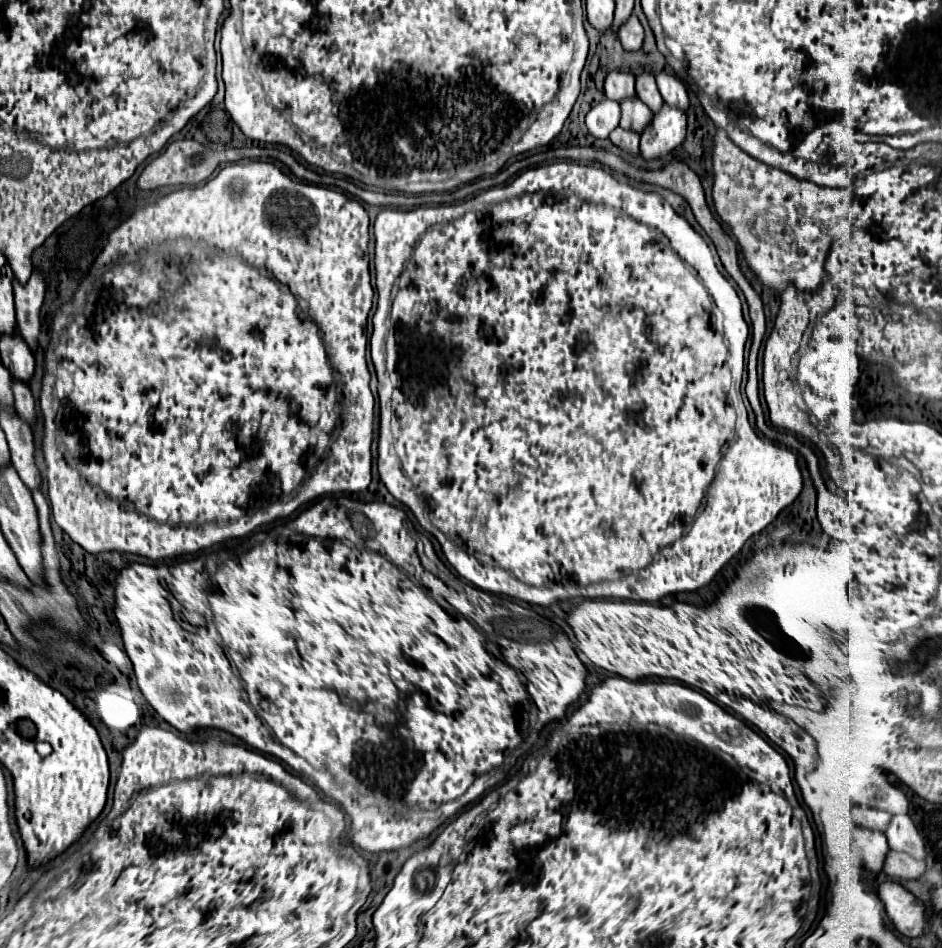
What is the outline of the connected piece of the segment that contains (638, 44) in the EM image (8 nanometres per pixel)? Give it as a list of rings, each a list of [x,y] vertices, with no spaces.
[[[636,15],[630,17],[630,21],[626,21],[620,31],[618,31],[618,39],[622,43],[622,47],[626,51],[640,51],[642,49],[642,43],[644,43],[644,29],[638,21]]]

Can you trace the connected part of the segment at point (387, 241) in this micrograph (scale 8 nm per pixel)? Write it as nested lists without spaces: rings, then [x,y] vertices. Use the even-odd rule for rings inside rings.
[[[558,161],[552,165],[542,165],[536,169],[524,171],[508,185],[492,187],[478,197],[464,201],[460,205],[438,205],[438,207],[414,207],[414,209],[384,209],[378,213],[374,221],[374,269],[376,269],[376,289],[378,289],[378,309],[374,313],[374,333],[370,339],[372,363],[378,375],[378,399],[380,399],[380,429],[378,429],[378,473],[388,491],[406,505],[418,519],[420,525],[430,531],[430,525],[436,525],[440,533],[452,537],[454,547],[442,545],[442,551],[448,563],[456,569],[460,577],[470,581],[488,593],[510,595],[536,605],[554,605],[560,601],[572,599],[620,599],[646,603],[659,602],[664,595],[696,591],[708,585],[714,575],[742,549],[748,537],[766,529],[776,515],[788,507],[802,491],[802,473],[798,467],[796,455],[766,437],[758,435],[746,415],[746,407],[742,403],[740,385],[745,368],[744,343],[748,339],[748,325],[742,317],[742,305],[736,289],[728,283],[728,279],[718,271],[712,251],[706,241],[688,225],[688,221],[678,215],[658,193],[642,191],[632,187],[624,179],[616,179],[612,173],[594,163],[568,163]],[[398,285],[396,295],[392,297],[392,287]]]

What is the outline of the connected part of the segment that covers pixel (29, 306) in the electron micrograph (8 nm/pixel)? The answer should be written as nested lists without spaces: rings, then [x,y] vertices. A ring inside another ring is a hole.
[[[34,271],[26,285],[14,281],[14,299],[16,299],[16,321],[18,321],[20,337],[24,337],[26,345],[34,353],[40,337],[40,307],[44,301],[42,275]]]

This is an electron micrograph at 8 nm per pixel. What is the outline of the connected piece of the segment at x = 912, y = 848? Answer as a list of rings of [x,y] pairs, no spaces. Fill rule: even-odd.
[[[894,815],[890,825],[888,825],[886,837],[888,837],[890,849],[908,853],[908,855],[916,857],[918,861],[926,859],[924,841],[922,841],[916,825],[912,823],[912,819],[908,815]]]

